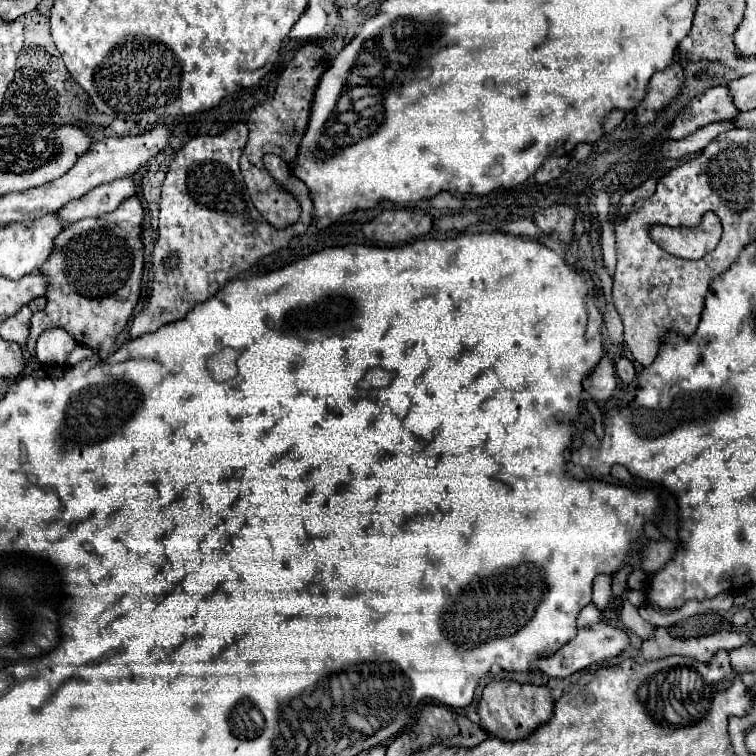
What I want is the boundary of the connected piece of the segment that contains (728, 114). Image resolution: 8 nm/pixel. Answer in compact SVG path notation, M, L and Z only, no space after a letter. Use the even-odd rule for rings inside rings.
M716 86L706 90L700 96L694 96L672 120L668 128L668 136L672 140L680 140L692 132L696 132L702 126L708 126L712 122L724 122L736 116L738 110L732 106L730 94L726 86Z

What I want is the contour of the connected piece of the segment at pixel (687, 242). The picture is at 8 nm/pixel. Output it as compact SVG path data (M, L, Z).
M708 212L708 218L702 218L698 228L668 228L668 226L654 226L652 240L664 248L668 254L686 260L698 260L704 254L712 252L722 236L722 226L716 214Z

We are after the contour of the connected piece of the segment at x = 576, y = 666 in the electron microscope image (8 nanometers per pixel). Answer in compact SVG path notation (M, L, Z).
M596 622L588 628L580 628L576 632L576 636L570 642L566 642L560 650L556 650L552 656L540 658L536 662L536 668L550 678L566 678L566 676L570 676L578 670L584 670L584 668L588 668L596 662L604 662L604 660L618 656L626 646L628 646L628 636L626 636L624 630L614 628L610 624L604 624L604 622Z

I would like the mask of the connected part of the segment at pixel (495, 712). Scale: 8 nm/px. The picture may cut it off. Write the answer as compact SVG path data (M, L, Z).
M490 682L486 684L478 714L480 714L480 726L500 740L524 740L528 738L538 726L548 722L552 718L554 710L554 698L550 694L548 686L532 686L532 684L518 684L518 682Z

